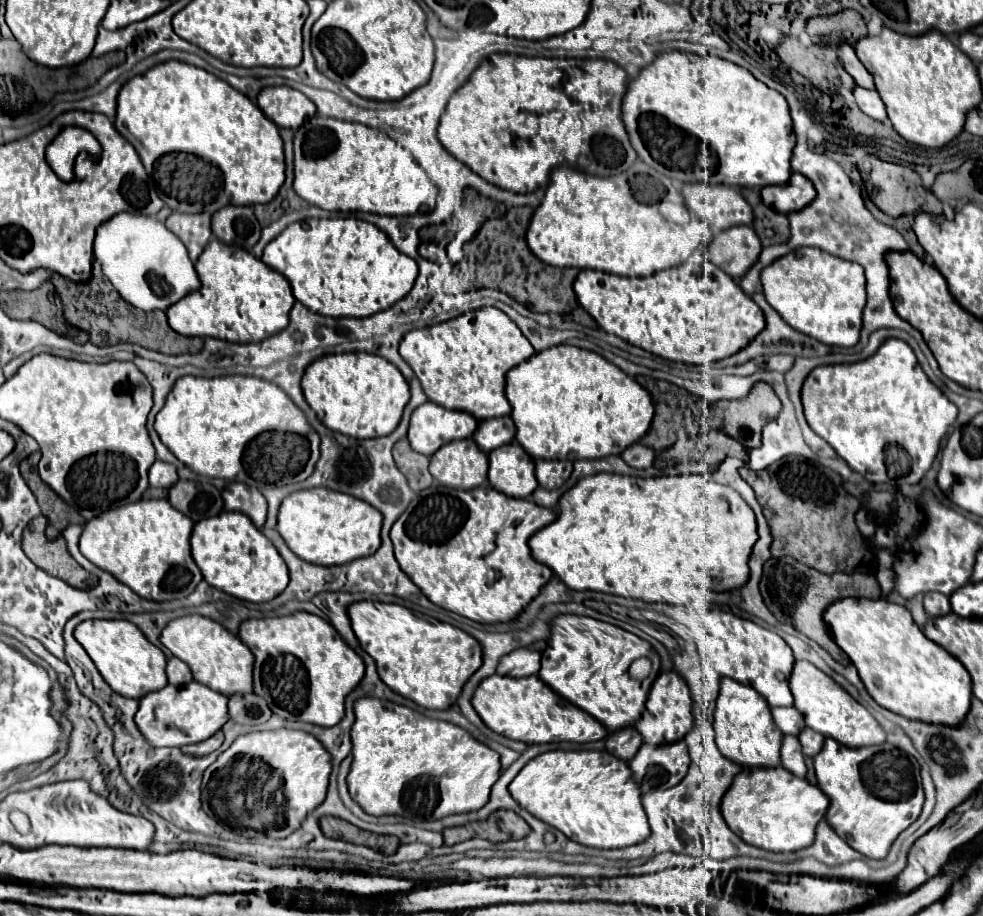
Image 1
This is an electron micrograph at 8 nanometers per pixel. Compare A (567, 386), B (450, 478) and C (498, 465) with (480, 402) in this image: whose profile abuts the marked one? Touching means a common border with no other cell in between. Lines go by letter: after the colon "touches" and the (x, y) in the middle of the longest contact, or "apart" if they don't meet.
A: touches (505, 381)
B: apart
C: apart

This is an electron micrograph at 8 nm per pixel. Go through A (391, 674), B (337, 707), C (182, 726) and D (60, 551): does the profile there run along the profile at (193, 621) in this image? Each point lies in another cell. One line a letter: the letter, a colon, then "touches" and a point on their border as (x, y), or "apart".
A: apart
B: touches (252, 659)
C: touches (210, 688)
D: apart

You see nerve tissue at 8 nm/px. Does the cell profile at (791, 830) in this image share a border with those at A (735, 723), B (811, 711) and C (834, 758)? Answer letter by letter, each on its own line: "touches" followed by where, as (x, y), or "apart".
A: touches (761, 766)
B: apart
C: touches (827, 798)

